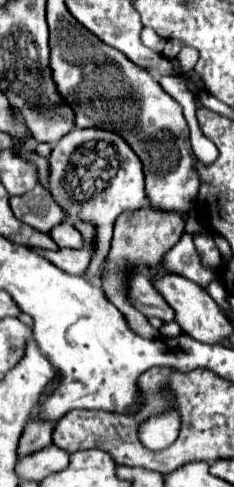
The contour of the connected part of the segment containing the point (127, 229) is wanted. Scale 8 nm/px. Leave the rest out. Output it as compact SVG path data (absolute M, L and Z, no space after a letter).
M143 207L135 213L121 213L121 217L115 223L115 233L113 233L113 241L111 241L111 251L105 259L105 269L101 273L101 287L105 297L125 315L129 327L147 339L155 339L159 335L157 329L153 329L147 321L147 317L137 311L133 307L133 303L129 301L129 269L137 267L157 267L165 253L181 239L185 231L185 221L181 213L163 213L163 211L155 211L149 207Z

